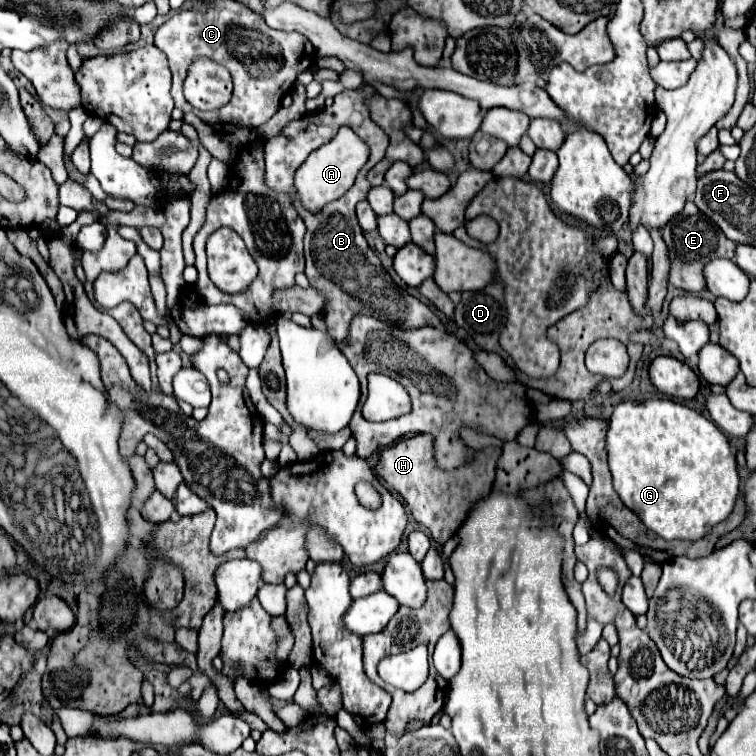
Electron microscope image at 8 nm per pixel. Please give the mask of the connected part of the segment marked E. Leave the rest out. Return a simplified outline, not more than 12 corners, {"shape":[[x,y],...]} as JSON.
{"shape":[[692,201],[662,229],[670,283],[690,293],[706,287],[702,267],[734,257],[712,221]]}

